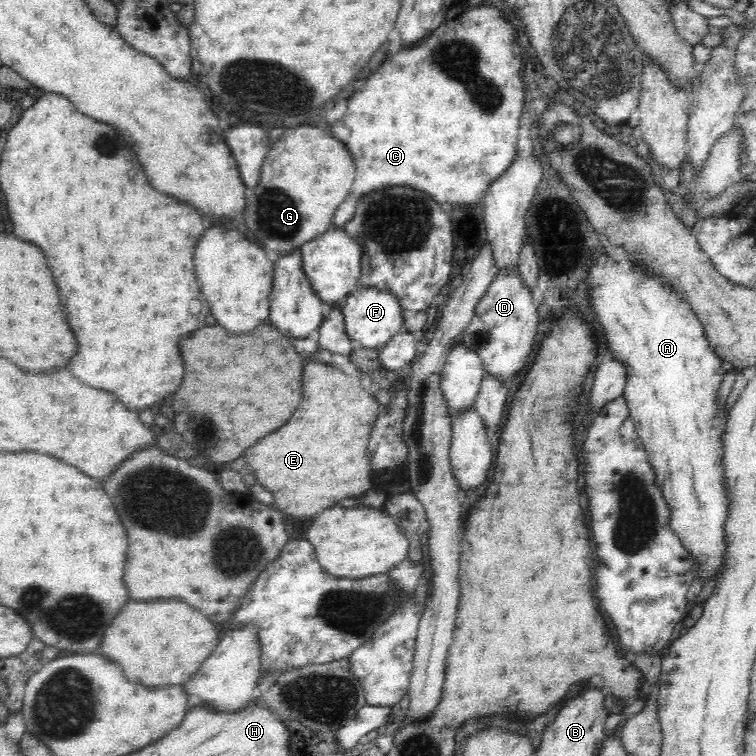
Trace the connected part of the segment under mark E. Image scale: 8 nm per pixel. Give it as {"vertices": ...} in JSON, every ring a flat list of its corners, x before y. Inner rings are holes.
{"vertices":[[310,362,302,378,302,402,294,416,276,432,270,432,254,446,246,448,243,456,254,471,255,482,272,494,272,506,296,520,314,519,320,511,340,504,344,498,364,496,370,489,366,438,378,414,378,408,368,408,372,404,370,392,366,392,368,400,362,400,364,388,356,377,348,378,330,364],[336,428,336,438,322,436,324,430,334,434]]}

